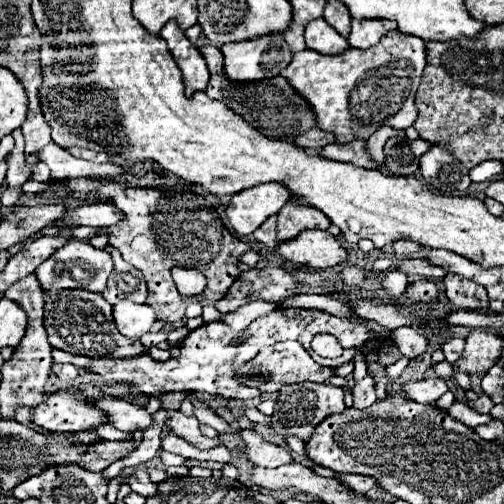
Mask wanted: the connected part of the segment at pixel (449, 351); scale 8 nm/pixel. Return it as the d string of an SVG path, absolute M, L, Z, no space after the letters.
M451 337L451 339L447 339L447 341L441 345L441 351L443 351L443 355L445 355L445 359L447 359L449 363L455 363L457 357L461 357L461 353L463 353L463 345L465 345L463 339Z

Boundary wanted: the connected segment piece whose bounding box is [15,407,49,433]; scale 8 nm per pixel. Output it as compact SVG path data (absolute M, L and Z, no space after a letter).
M21 407L21 411L17 409L17 415L15 415L15 419L17 419L19 423L27 425L27 427L33 427L33 429L41 431L41 433L49 433L49 431L45 431L45 429L39 429L37 425L33 425L33 422L31 421L31 409L29 407Z

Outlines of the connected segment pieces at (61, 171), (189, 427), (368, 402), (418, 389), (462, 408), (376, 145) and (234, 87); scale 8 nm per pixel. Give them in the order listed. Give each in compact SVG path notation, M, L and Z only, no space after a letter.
M53 141L47 143L43 149L39 149L37 155L39 155L39 161L49 165L52 179L93 177L93 175L101 177L101 179L107 179L107 177L117 177L119 173L125 171L123 167L117 167L117 165L111 165L111 163L97 165L97 163L91 163L91 161L77 159L77 157L69 155L63 147L55 145Z
M181 411L173 413L173 417L169 419L169 429L175 431L175 435L187 439L191 445L195 445L199 449L211 449L211 447L221 445L219 437L209 439L209 437L201 435L199 427L197 427L197 419L193 415L183 415Z
M367 375L363 381L355 383L351 393L353 393L353 407L355 409L367 409L377 401L374 379L371 375Z
M425 377L419 381L407 381L403 385L403 393L417 403L429 403L433 405L443 393L447 393L447 381L441 377Z
M457 401L451 409L447 409L447 413L455 419L459 419L461 423L465 423L467 427L477 427L481 423L487 423L491 417L489 415L483 415L483 413L477 413L475 409L471 409L467 403L461 403Z
M381 127L367 139L367 151L373 155L373 159L379 163L379 169L383 167L383 145L391 137L405 137L405 131L391 129L391 127Z
M201 45L199 51L205 57L207 67L211 71L207 95L229 105L243 119L247 119L247 123L257 127L257 131L261 131L263 135L273 137L273 139L285 139L285 141L293 143L297 133L309 131L311 127L315 127L315 115L313 115L311 107L307 105L307 101L301 95L295 93L293 87L289 87L287 79L273 77L273 79L265 79L261 83L247 83L247 85L229 83L223 75L223 53L213 45Z

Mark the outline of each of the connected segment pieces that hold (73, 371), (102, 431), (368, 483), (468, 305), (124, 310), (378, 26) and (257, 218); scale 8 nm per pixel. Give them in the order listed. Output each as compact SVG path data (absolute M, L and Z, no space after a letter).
M53 365L53 373L55 373L61 381L71 383L71 381L75 381L75 379L77 379L79 369L77 369L77 367L73 367L73 365Z
M103 423L101 427L95 427L95 429L91 429L91 433L95 433L95 435L99 435L101 439L105 437L105 439L123 439L125 435L129 435L129 433L123 433L123 431L117 431L111 423Z
M339 475L339 481L353 493L357 495L365 495L369 489L373 489L377 483L373 483L373 479L369 479L367 475Z
M447 273L445 279L445 293L447 299L457 307L457 309L473 309L473 311L487 311L489 303L487 303L487 291L485 287L455 275L455 273Z
M119 301L113 305L113 319L121 335L139 339L155 323L155 311L149 305L137 305L133 301Z
M365 19L365 21L353 21L353 29L349 35L349 45L355 49L369 49L371 45L379 43L379 39L389 33L395 31L397 23L387 21L387 19Z
M265 183L233 195L225 213L239 235L251 235L267 217L277 215L287 201L289 193L285 187L279 183Z

